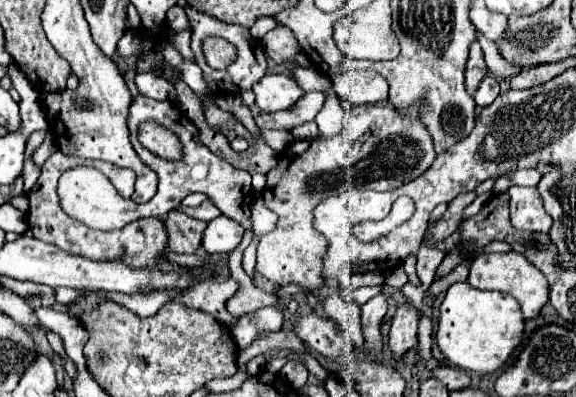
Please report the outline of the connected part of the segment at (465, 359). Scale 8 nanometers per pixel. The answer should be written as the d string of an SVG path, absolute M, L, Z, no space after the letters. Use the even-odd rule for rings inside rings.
M455 283L447 289L439 311L437 345L455 367L477 373L497 371L521 343L523 315L519 303L507 293L479 291L469 283Z

